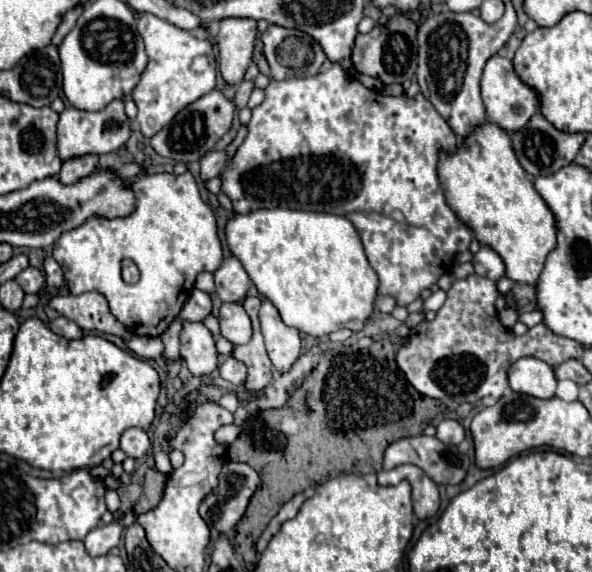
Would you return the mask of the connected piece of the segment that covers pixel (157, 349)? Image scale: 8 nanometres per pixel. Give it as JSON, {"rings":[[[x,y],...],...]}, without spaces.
{"rings":[[[134,335],[130,341],[126,341],[126,345],[130,351],[134,351],[142,359],[158,359],[164,355],[164,343],[160,337]]]}

